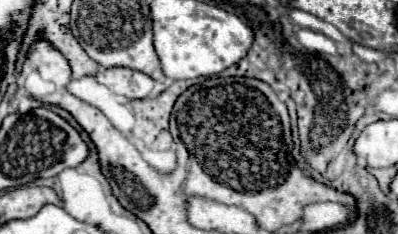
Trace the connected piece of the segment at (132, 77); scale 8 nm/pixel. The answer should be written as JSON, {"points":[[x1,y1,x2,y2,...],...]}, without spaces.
{"points":[[122,66,100,68,94,74,94,78,98,84,104,84,112,92,122,94,126,98,144,98,154,86,154,80,148,74,132,68,122,68]]}

